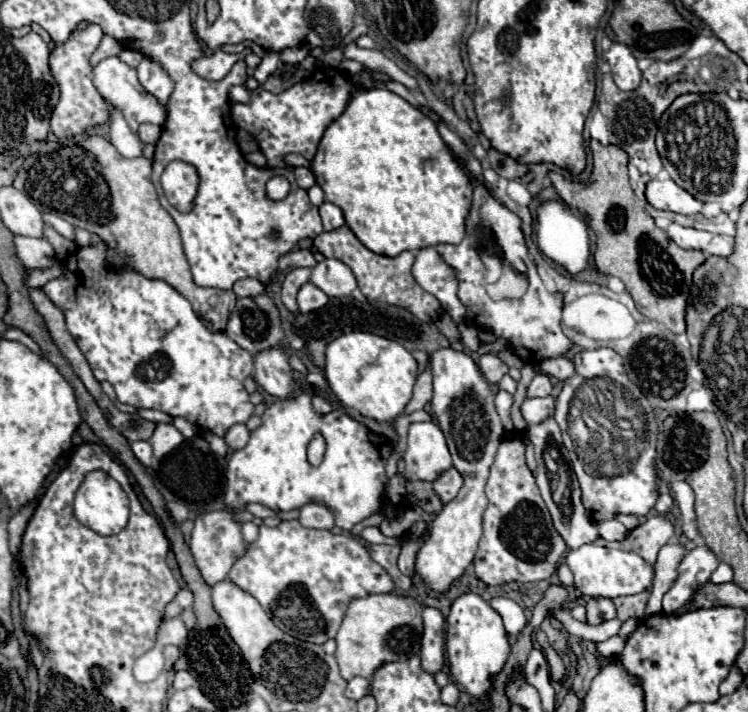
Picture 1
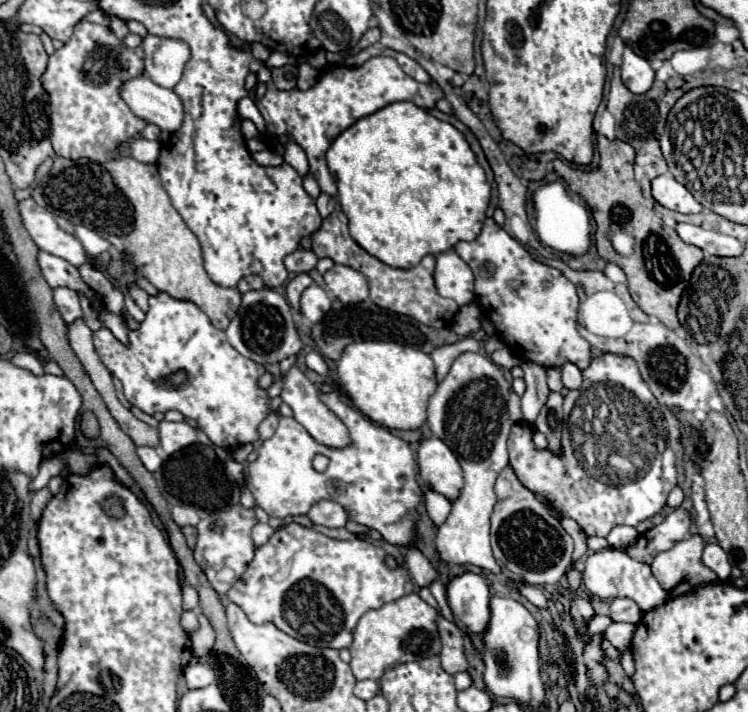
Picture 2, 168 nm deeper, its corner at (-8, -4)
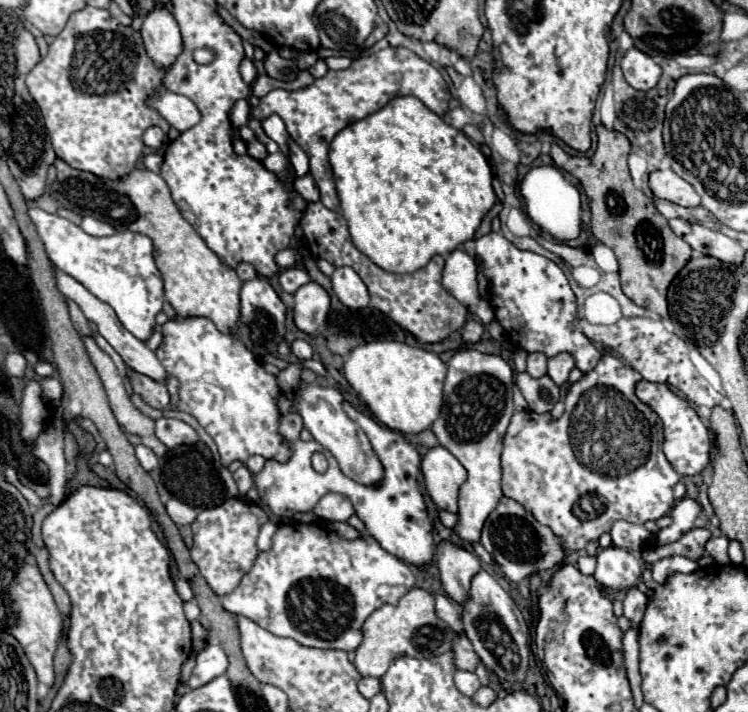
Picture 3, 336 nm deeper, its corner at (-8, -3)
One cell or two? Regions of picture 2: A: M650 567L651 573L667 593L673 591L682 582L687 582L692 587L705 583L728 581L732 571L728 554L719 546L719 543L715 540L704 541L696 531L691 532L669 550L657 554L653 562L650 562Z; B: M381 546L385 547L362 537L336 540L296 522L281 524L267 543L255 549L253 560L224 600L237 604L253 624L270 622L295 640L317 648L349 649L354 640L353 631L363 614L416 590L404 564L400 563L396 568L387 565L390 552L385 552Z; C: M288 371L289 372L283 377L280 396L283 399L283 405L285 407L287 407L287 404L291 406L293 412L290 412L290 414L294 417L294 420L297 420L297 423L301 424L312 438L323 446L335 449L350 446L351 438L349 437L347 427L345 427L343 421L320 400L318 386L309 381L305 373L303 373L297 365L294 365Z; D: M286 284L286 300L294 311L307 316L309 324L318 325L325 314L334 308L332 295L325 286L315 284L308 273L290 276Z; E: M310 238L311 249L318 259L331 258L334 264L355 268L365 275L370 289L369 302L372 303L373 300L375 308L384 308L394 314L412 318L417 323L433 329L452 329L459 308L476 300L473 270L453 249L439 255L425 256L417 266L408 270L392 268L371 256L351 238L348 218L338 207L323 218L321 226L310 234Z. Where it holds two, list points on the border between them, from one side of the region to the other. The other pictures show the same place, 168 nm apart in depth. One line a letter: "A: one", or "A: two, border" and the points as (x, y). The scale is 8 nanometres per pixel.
A: two, border (706, 541), (700, 559), (719, 580)
B: one
C: one
D: two, border (313, 283), (300, 294), (298, 310)
E: two, border (436, 255), (433, 270), (433, 283), (436, 291), (440, 295), (452, 299), (459, 307)

